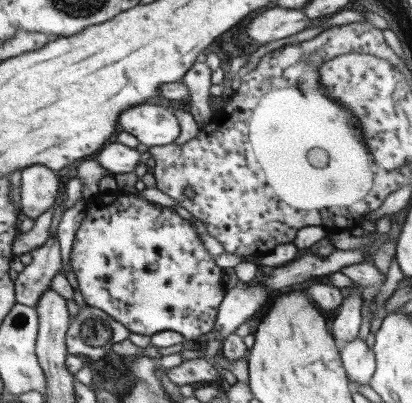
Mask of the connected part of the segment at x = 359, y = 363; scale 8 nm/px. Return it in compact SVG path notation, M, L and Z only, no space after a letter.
M359 337L341 347L341 356L349 379L358 381L362 385L370 384L370 379L377 372L377 358L374 349L366 344L366 340Z

